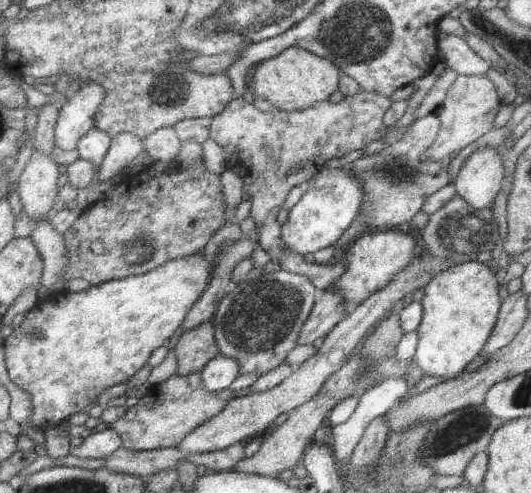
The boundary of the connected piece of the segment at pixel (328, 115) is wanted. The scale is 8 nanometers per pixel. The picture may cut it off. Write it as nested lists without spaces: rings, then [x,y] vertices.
[[[361,89],[355,95],[347,96],[338,103],[318,102],[306,110],[287,111],[274,108],[271,111],[260,111],[254,107],[249,97],[238,96],[224,111],[213,117],[211,139],[225,150],[226,168],[237,173],[243,180],[243,191],[251,199],[253,220],[255,223],[262,224],[261,248],[269,254],[271,260],[278,260],[282,264],[282,270],[306,275],[307,278],[312,279],[319,293],[328,290],[331,285],[339,282],[342,274],[346,274],[346,270],[348,270],[348,265],[346,265],[347,247],[338,262],[331,261],[327,264],[306,262],[304,255],[288,248],[284,243],[283,224],[278,222],[278,214],[282,212],[290,190],[298,185],[304,188],[309,180],[326,167],[332,158],[340,158],[355,150],[365,149],[370,142],[382,139],[388,129],[382,123],[382,116],[390,104],[392,101],[388,95]]]

